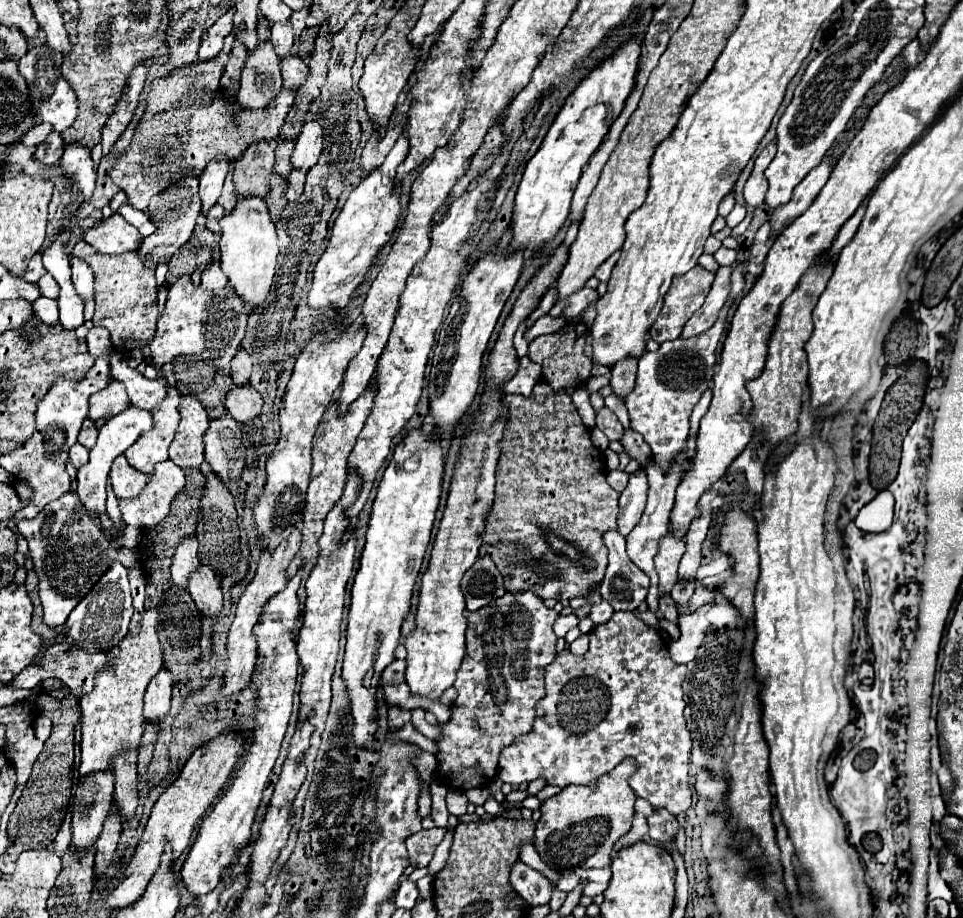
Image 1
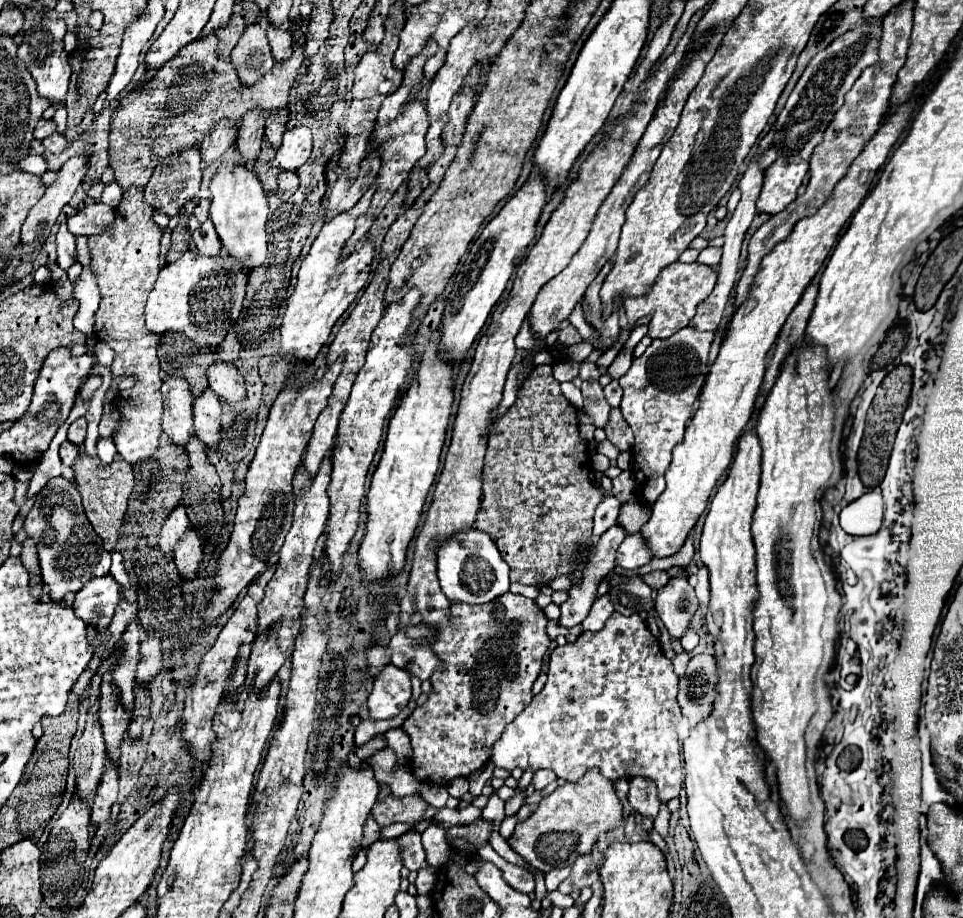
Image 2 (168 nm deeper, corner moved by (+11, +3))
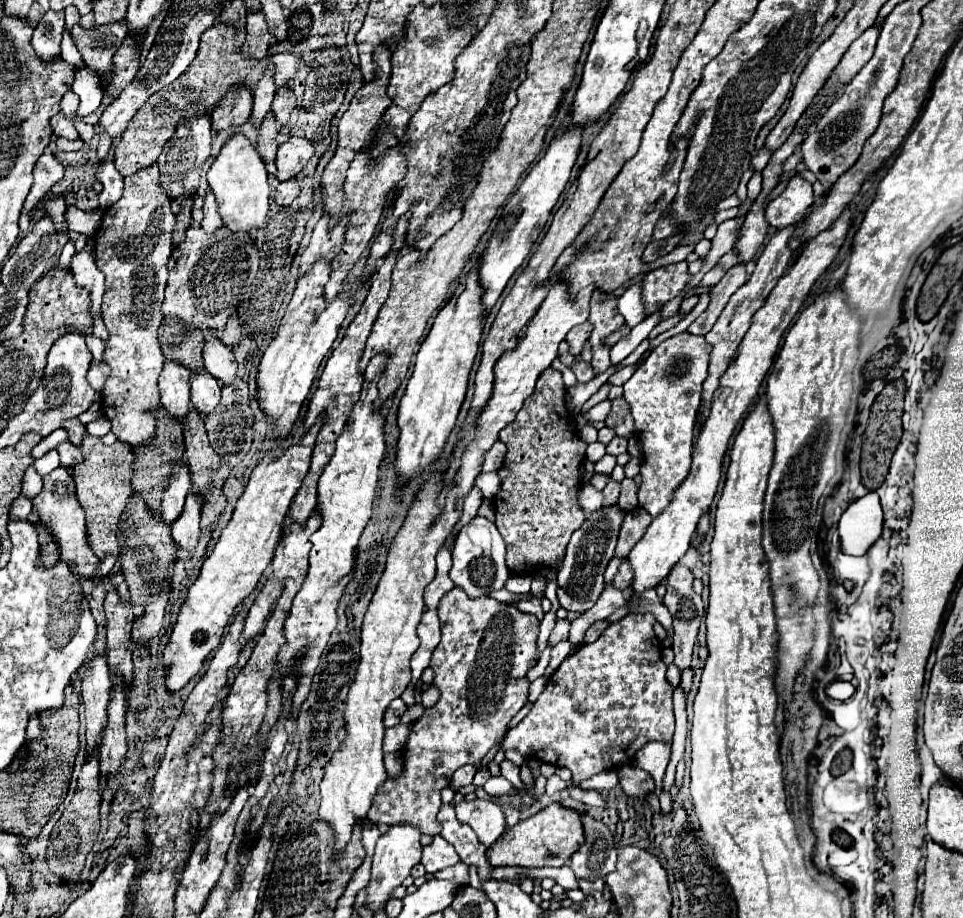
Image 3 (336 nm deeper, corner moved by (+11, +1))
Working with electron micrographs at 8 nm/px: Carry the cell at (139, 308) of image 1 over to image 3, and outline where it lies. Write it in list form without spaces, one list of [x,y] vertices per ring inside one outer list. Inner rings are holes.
[[[150,165],[138,173],[124,179],[124,195],[110,209],[106,209],[102,225],[94,235],[96,241],[96,267],[106,275],[106,293],[102,303],[102,319],[110,333],[104,351],[104,363],[110,365],[110,377],[104,387],[102,409],[112,423],[112,433],[126,441],[130,447],[136,447],[156,433],[156,415],[160,407],[158,395],[158,375],[164,365],[164,357],[158,343],[158,327],[162,323],[160,305],[164,301],[164,287],[168,277],[168,259],[172,253],[172,229],[174,213],[170,209],[170,199],[158,187],[158,167]]]

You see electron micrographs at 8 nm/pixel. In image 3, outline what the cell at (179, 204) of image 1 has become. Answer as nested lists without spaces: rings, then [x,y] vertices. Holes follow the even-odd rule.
[[[194,117],[190,121],[182,121],[172,137],[172,143],[168,141],[164,145],[164,151],[158,159],[158,169],[160,169],[160,187],[164,189],[164,193],[168,193],[170,199],[176,199],[186,191],[198,187],[202,165],[210,157],[210,137],[212,137],[210,117]]]

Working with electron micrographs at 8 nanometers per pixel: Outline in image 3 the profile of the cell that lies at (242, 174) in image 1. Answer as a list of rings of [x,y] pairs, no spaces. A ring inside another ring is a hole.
[[[268,69],[264,73],[264,77],[260,79],[260,83],[254,89],[254,109],[252,109],[252,125],[256,129],[260,129],[264,117],[268,115],[270,107],[272,107],[272,99],[274,99],[276,87],[274,87],[274,79],[272,79],[272,69]]]

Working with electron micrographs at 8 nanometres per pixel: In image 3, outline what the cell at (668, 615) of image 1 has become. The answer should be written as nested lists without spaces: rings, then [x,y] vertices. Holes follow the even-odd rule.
[[[640,507],[626,511],[624,521],[622,521],[622,529],[618,535],[614,557],[626,557],[630,553],[630,549],[640,541],[642,533],[646,531],[646,525],[650,521],[652,521],[652,515],[644,513],[644,509],[640,509]]]

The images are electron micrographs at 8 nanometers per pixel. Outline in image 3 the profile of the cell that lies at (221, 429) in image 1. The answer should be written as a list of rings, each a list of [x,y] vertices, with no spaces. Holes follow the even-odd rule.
[[[202,371],[202,373],[192,373],[190,385],[192,385],[192,407],[202,417],[210,417],[220,403],[218,381],[212,375],[208,375],[206,371]]]

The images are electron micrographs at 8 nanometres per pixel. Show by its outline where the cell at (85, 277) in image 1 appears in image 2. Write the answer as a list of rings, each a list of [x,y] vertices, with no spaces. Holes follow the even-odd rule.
[[[66,223],[60,225],[58,235],[56,235],[56,245],[58,245],[58,265],[62,269],[68,269],[76,261],[76,239],[68,231]]]

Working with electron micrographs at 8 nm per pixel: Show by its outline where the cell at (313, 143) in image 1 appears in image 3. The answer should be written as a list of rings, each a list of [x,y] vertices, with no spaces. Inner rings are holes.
[[[290,137],[286,143],[278,147],[276,153],[278,179],[288,181],[296,177],[312,155],[314,155],[314,145],[306,137]]]

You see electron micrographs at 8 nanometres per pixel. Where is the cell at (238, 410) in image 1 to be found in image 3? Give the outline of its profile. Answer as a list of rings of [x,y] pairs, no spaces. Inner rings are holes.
[[[206,331],[206,347],[204,347],[204,369],[220,383],[232,383],[236,379],[236,359],[234,353],[220,343],[214,333]]]

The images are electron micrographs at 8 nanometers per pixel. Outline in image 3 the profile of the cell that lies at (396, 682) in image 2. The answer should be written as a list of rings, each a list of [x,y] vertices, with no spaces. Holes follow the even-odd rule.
[[[394,699],[390,703],[390,707],[386,709],[386,715],[384,715],[384,727],[394,727],[400,723],[400,717],[404,715],[406,711],[406,703],[402,699]]]

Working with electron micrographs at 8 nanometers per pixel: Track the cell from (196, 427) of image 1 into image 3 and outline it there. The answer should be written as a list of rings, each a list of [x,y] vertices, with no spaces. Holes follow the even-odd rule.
[[[166,361],[160,373],[160,403],[176,419],[184,421],[190,411],[190,371],[176,361]]]

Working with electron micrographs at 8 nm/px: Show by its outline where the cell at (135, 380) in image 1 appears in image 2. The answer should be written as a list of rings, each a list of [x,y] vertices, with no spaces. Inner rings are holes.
[[[98,341],[96,343],[96,361],[110,367],[112,365],[112,349],[104,343],[104,341]]]

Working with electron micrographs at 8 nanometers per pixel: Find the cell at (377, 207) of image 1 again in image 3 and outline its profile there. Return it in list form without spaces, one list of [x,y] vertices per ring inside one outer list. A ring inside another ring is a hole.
[[[318,259],[308,273],[304,273],[296,285],[294,297],[288,303],[288,309],[282,317],[278,337],[272,341],[272,345],[264,351],[260,365],[258,365],[258,397],[262,403],[262,409],[268,417],[276,423],[276,435],[286,437],[298,417],[298,411],[308,397],[308,391],[312,387],[312,381],[316,377],[316,371],[330,351],[332,343],[336,341],[338,329],[352,305],[352,291],[348,285],[338,293],[338,297],[332,303],[324,301],[324,285],[330,275],[330,261]],[[318,305],[326,305],[326,309],[318,311]]]

